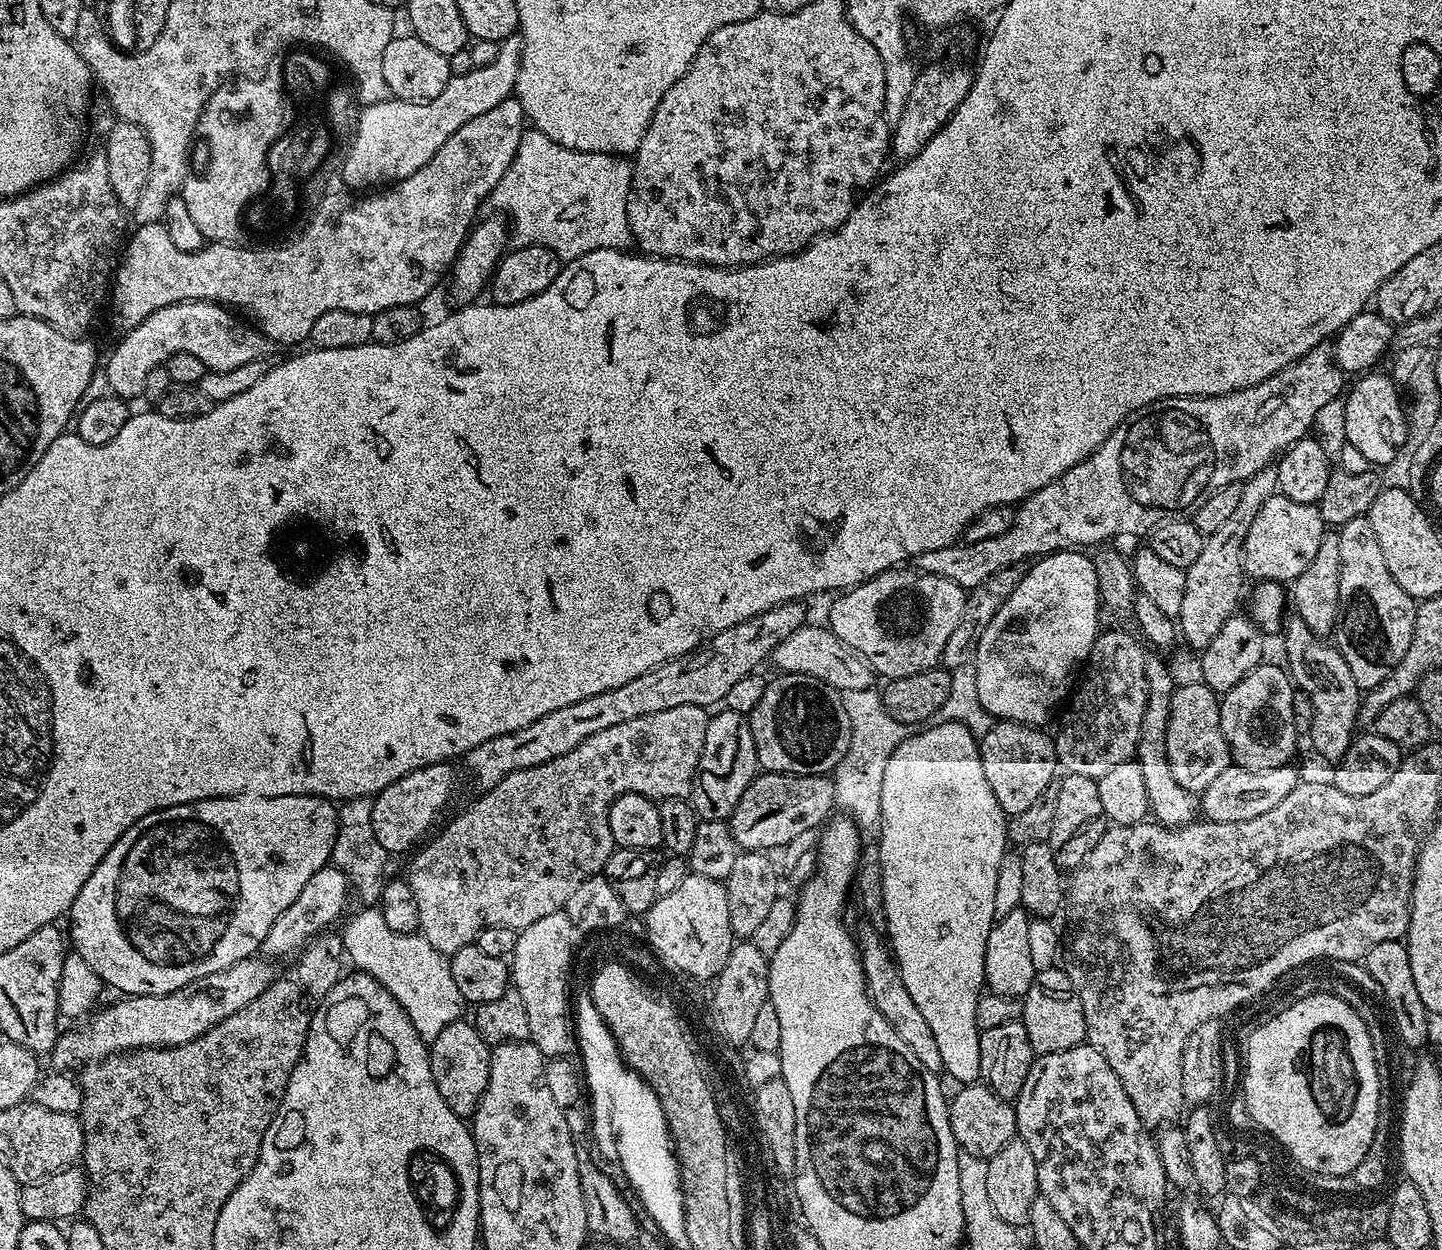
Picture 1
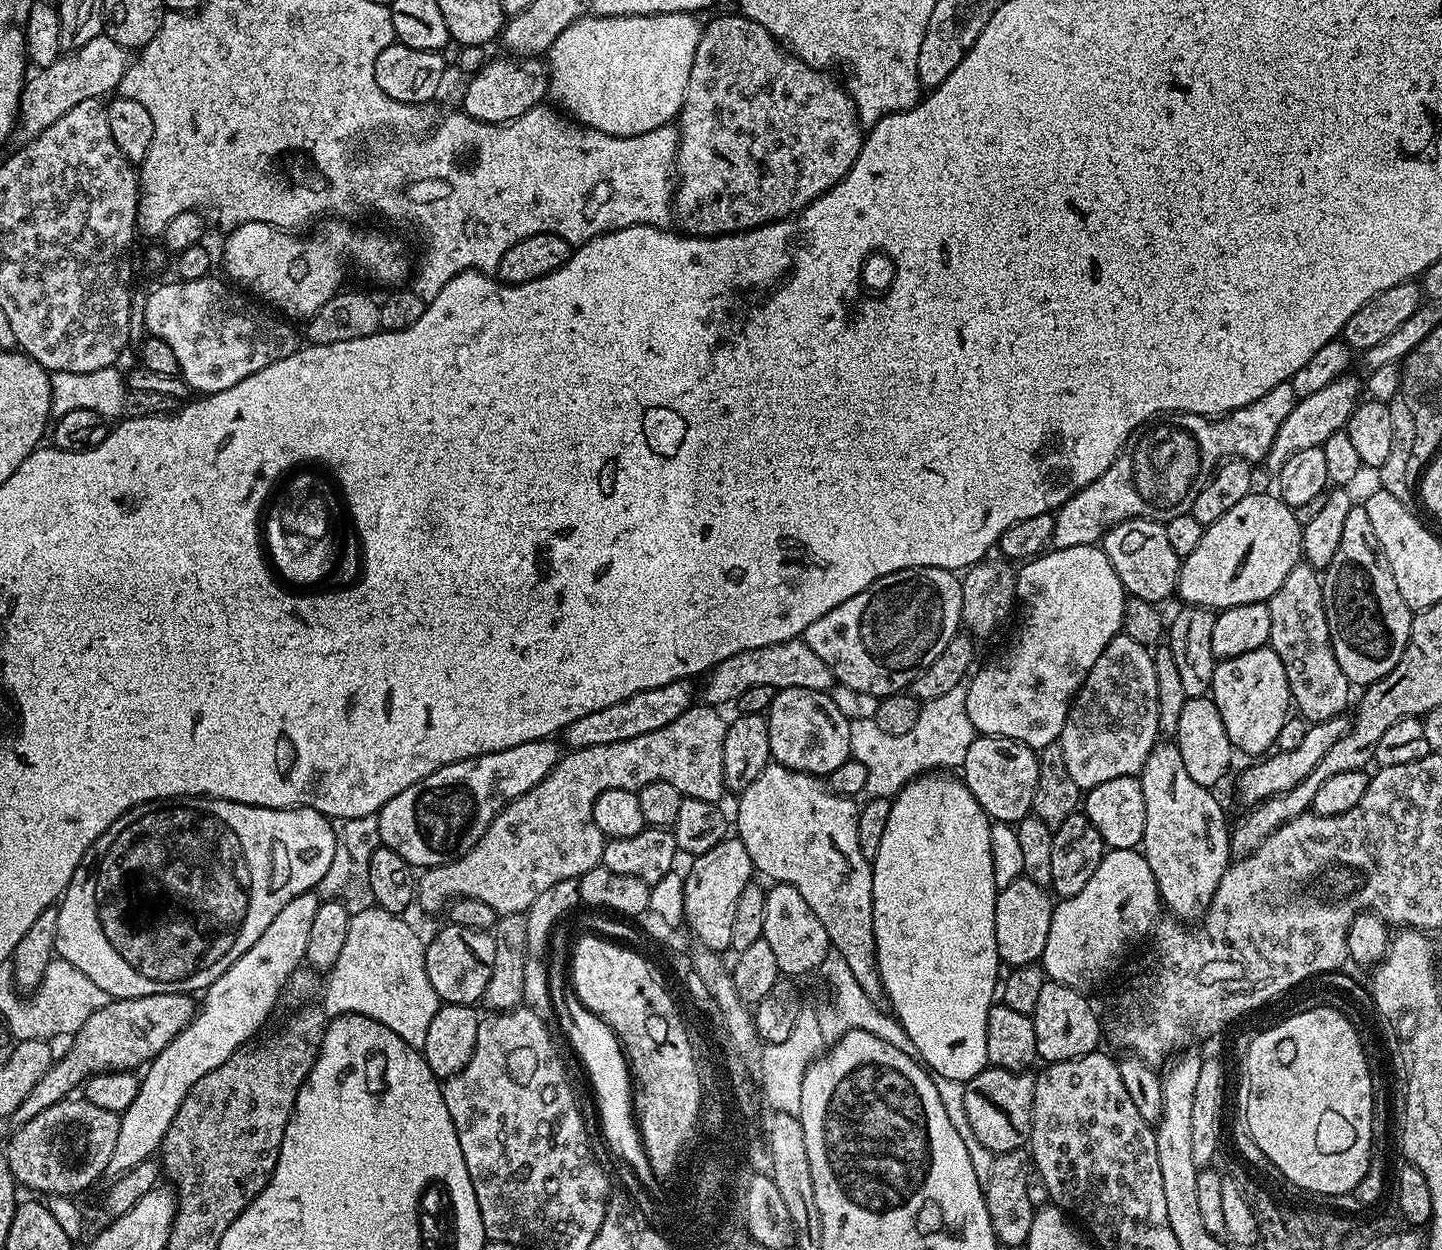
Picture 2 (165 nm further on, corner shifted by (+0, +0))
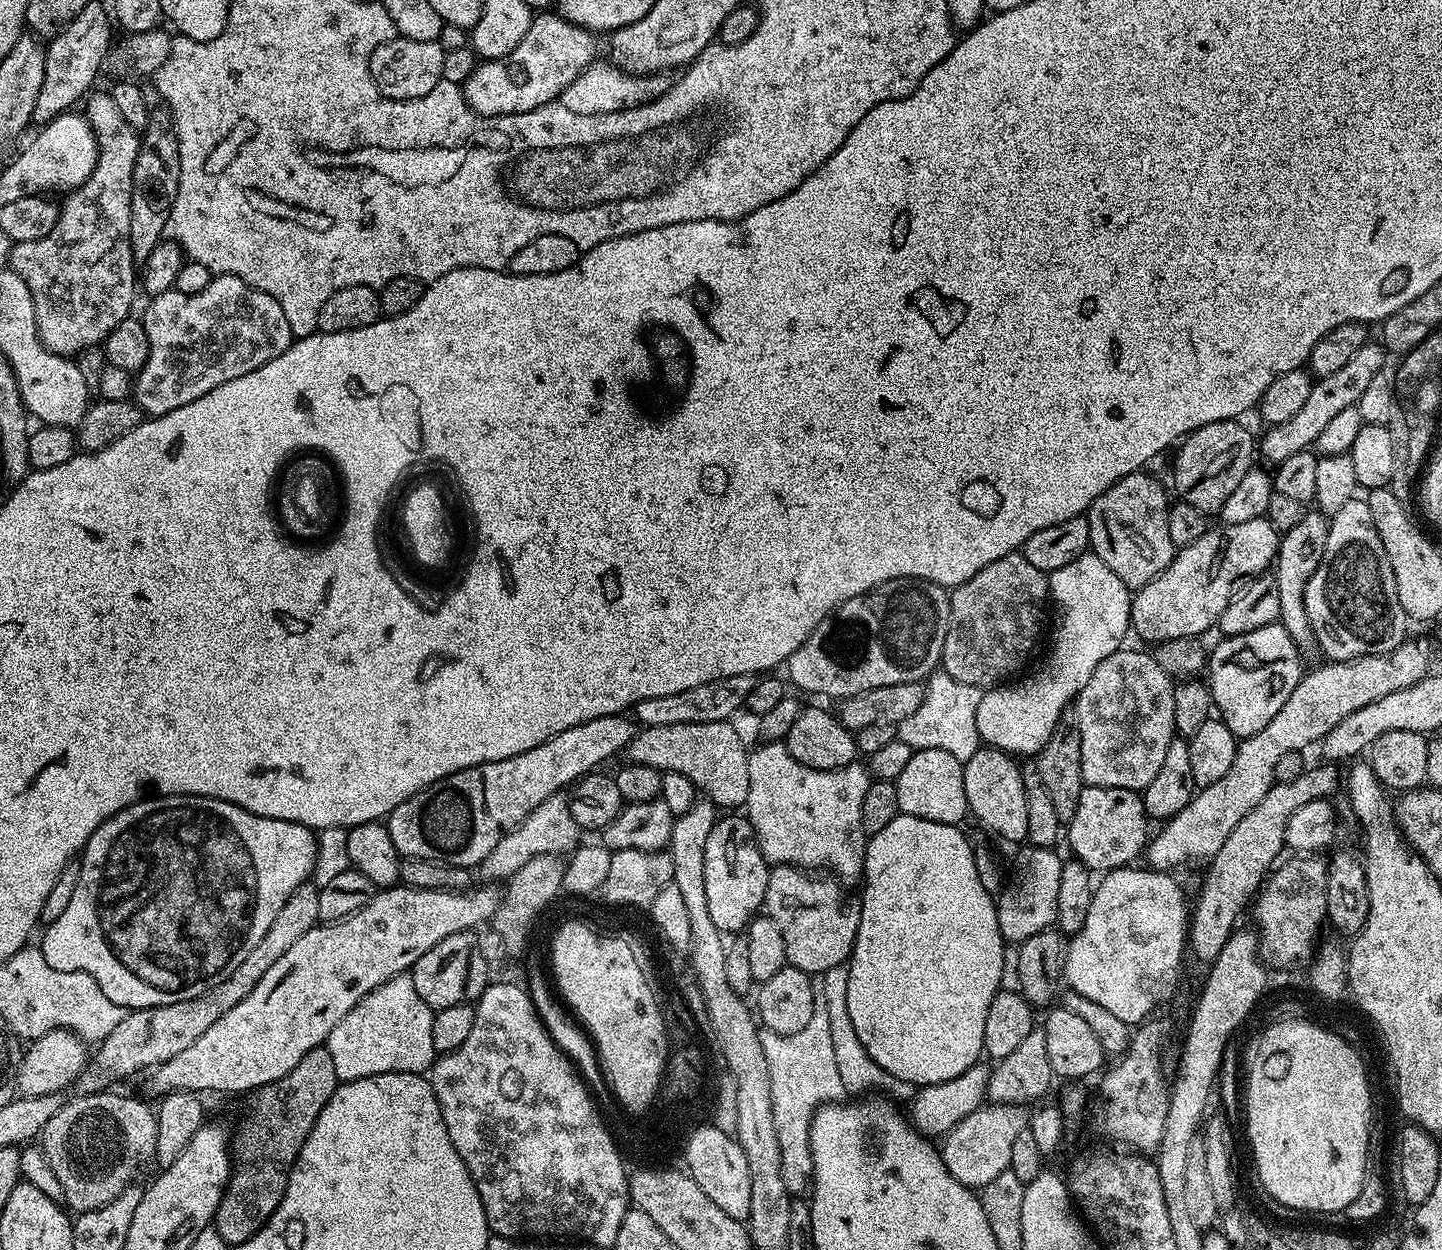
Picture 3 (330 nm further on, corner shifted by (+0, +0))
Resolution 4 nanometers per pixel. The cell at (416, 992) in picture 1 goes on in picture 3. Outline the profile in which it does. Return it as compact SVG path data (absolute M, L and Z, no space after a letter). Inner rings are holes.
M411 975L390 978L366 994L352 1010L330 1030L326 1046L334 1058L337 1081L357 1080L383 1072L427 1073L438 1059L432 1038L434 1009L426 1006L414 990Z

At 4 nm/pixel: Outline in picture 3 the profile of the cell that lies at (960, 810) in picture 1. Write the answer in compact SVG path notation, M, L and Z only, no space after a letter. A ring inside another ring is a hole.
M898 815L890 826L878 830L867 841L864 850L864 897L858 903L860 921L856 931L856 941L852 947L852 955L847 961L849 982L846 989L846 1010L858 1039L865 1047L869 1057L877 1063L881 1071L896 1080L904 1080L913 1086L941 1084L950 1078L958 1078L970 1066L981 1059L984 1051L984 1031L986 1030L986 1010L990 1002L1001 991L1000 979L1004 976L1004 947L1006 941L998 926L996 900L993 893L988 892L978 876L975 865L974 844L960 833L955 824L927 821L924 818Z

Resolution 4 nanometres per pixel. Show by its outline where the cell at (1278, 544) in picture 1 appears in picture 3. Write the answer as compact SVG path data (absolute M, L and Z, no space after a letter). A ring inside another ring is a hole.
M1267 518L1224 524L1223 526L1209 527L1198 542L1190 542L1190 546L1179 549L1172 557L1170 566L1162 570L1146 586L1142 586L1132 596L1132 619L1130 628L1137 632L1148 646L1165 644L1178 638L1200 638L1207 628L1217 627L1222 610L1230 606L1234 597L1242 591L1256 576L1265 575L1273 567L1276 559L1276 548L1280 544L1280 536L1275 526Z

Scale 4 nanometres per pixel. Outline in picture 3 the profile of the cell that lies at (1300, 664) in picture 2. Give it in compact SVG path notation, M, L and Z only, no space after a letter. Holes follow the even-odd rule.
M1308 510L1290 530L1282 533L1280 544L1276 548L1274 575L1278 582L1278 595L1282 601L1278 622L1288 631L1290 638L1297 642L1313 639L1310 614L1306 614L1304 591L1306 582L1310 582L1314 570L1318 570L1318 562L1322 562L1322 554L1326 554L1326 538L1329 534L1329 517L1319 510Z

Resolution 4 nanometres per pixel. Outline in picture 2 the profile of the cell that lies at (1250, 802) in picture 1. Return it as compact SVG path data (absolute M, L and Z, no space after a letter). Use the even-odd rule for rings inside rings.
M1344 714L1323 720L1321 724L1312 724L1306 738L1302 738L1301 744L1294 750L1285 752L1276 750L1249 763L1252 765L1236 780L1237 798L1244 803L1244 806L1255 806L1278 794L1286 794L1286 790L1294 790L1294 786L1298 786L1302 782L1302 778L1306 778L1306 774L1310 774L1310 770L1314 770L1314 766L1318 766L1318 762L1322 762L1322 758L1326 758L1330 746L1334 746L1334 742L1338 742L1338 738L1346 738L1350 729L1352 729L1351 719Z

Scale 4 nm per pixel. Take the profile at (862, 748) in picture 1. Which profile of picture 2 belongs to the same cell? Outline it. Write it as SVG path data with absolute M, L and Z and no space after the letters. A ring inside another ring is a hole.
M963 683L942 694L942 698L925 703L914 728L906 734L886 734L872 718L851 721L851 759L866 766L864 792L869 797L894 798L910 781L929 770L956 770L964 765L966 750L970 750L970 742L974 742L978 734L976 727L970 722L970 714L966 714L967 693L968 685Z

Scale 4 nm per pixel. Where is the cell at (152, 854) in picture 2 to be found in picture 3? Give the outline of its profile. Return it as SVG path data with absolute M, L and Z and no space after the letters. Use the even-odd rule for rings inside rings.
M156 796L139 800L94 830L78 860L80 873L78 886L74 886L74 895L70 897L70 903L63 914L43 929L44 937L38 941L39 950L46 962L54 966L54 970L90 974L90 978L98 982L102 994L106 994L110 1002L125 1010L157 1008L194 998L210 990L210 986L218 986L222 978L230 978L230 974L242 966L242 958L246 958L246 954L250 954L250 950L262 942L262 934L270 930L270 922L274 922L278 910L286 906L286 898L290 898L290 894L294 894L294 890L298 890L298 886L311 877L316 862L316 845L317 837L311 828L293 820L250 814L225 800L215 800L209 796Z

